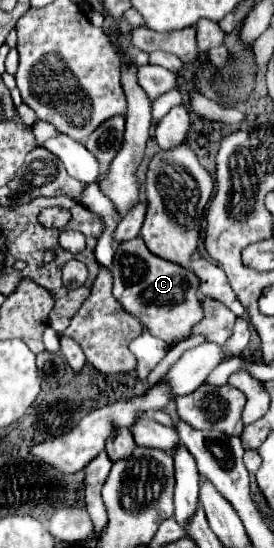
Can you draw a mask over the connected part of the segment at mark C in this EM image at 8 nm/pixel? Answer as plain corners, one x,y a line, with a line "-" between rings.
138,204
136,210
130,210
128,214
122,216
118,228
112,234
114,244
118,244
112,262
114,298
124,306
128,314
138,318
152,336
174,346
182,340
188,340
192,328
204,318
202,302
198,300
200,280
190,268
158,258
146,248
142,238
136,238
140,234
142,220
144,220
144,204

